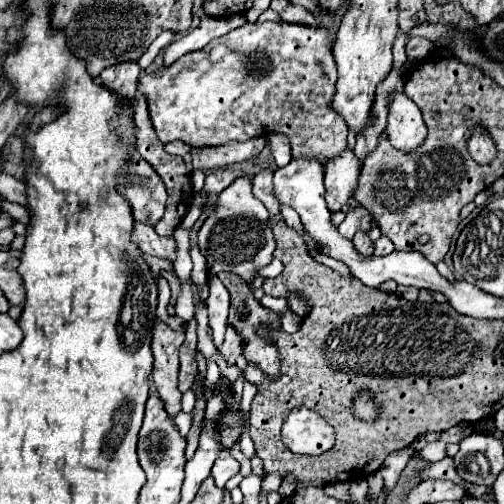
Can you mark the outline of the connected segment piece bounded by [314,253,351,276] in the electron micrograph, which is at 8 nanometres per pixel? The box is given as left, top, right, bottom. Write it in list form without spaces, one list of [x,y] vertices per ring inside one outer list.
[[[318,253],[314,254],[314,259],[320,264],[323,264],[327,267],[339,271],[340,273],[342,273],[342,275],[351,276],[348,267],[346,267],[346,265],[344,265],[344,263],[342,263],[341,261],[336,261],[331,257],[321,255]]]

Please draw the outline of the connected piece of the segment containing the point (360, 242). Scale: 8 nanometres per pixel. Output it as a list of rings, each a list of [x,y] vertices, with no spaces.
[[[358,231],[358,233],[354,235],[352,243],[354,243],[354,247],[360,251],[360,255],[364,255],[364,257],[370,257],[372,251],[374,251],[374,243],[372,243],[372,239],[368,237],[368,233],[364,233],[364,231]]]

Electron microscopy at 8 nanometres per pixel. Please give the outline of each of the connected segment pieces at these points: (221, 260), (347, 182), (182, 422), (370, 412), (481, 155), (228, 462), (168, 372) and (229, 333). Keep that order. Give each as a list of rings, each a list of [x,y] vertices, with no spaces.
[[[240,177],[230,187],[226,187],[218,195],[216,209],[208,215],[198,233],[198,245],[208,261],[210,273],[216,275],[220,271],[230,271],[252,285],[256,271],[272,261],[272,253],[276,249],[274,233],[268,225],[268,219],[270,213],[252,195],[252,183],[248,177]]]
[[[346,147],[344,153],[328,159],[326,163],[326,203],[332,211],[338,211],[340,205],[352,197],[356,189],[358,175],[360,175],[360,159],[354,155],[352,149]]]
[[[180,411],[180,413],[174,417],[174,423],[178,425],[182,437],[186,439],[188,431],[190,431],[190,425],[192,425],[192,413],[184,413],[184,411]]]
[[[368,393],[356,397],[356,401],[354,401],[354,415],[360,417],[360,419],[368,419],[368,421],[370,421],[370,419],[376,419],[378,409],[376,409],[376,405],[372,403],[372,399],[370,399]]]
[[[476,129],[474,135],[468,141],[468,153],[478,163],[492,161],[494,155],[496,155],[496,147],[494,147],[492,137],[488,133],[484,133],[484,129]]]
[[[222,451],[220,457],[216,459],[214,467],[212,467],[212,477],[216,479],[216,485],[218,485],[220,489],[224,489],[226,481],[228,481],[230,477],[234,477],[238,471],[240,471],[240,463],[238,463],[230,453]]]
[[[156,319],[152,327],[152,381],[166,405],[170,417],[180,411],[182,393],[176,387],[178,379],[178,349],[184,343],[184,333],[172,331],[162,319]]]
[[[232,327],[226,329],[226,337],[224,337],[224,343],[218,347],[218,353],[224,357],[224,361],[226,361],[228,365],[234,365],[236,357],[242,353],[240,337],[236,335],[236,331],[232,331]]]

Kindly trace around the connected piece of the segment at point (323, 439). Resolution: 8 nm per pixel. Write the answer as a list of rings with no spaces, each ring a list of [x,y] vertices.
[[[300,405],[286,415],[282,425],[282,441],[294,453],[320,455],[334,445],[336,435],[324,417]]]

